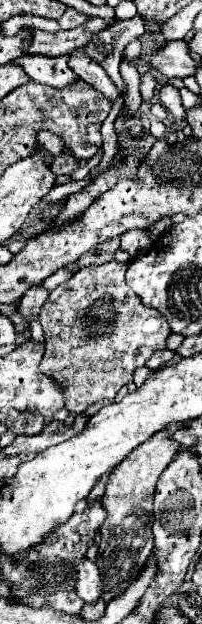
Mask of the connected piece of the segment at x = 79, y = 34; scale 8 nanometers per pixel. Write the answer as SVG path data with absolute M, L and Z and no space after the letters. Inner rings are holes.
M91 18L89 22L81 24L73 30L59 30L59 32L43 32L33 30L29 32L31 42L27 48L27 54L41 54L41 56L61 56L71 54L73 48L83 48L93 34L101 32L105 28L105 20Z

